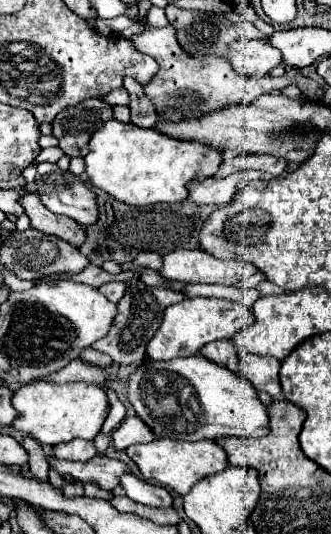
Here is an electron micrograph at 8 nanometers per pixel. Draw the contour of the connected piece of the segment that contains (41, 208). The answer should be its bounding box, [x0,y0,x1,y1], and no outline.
[19,193,85,247]

